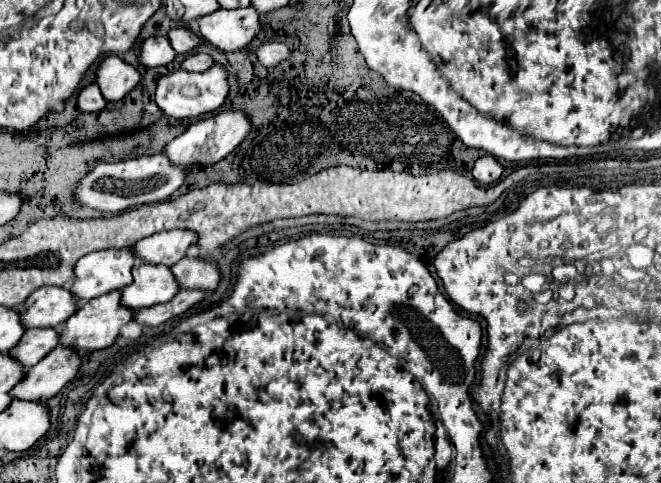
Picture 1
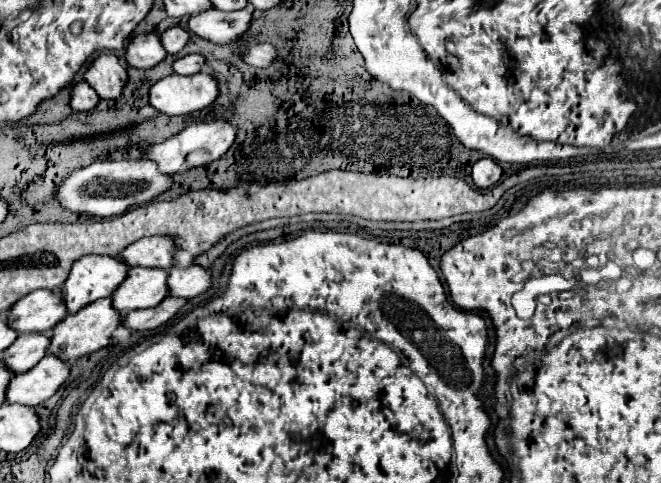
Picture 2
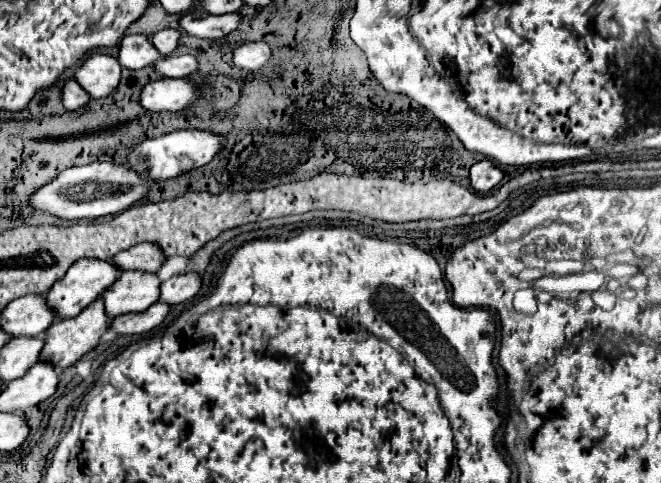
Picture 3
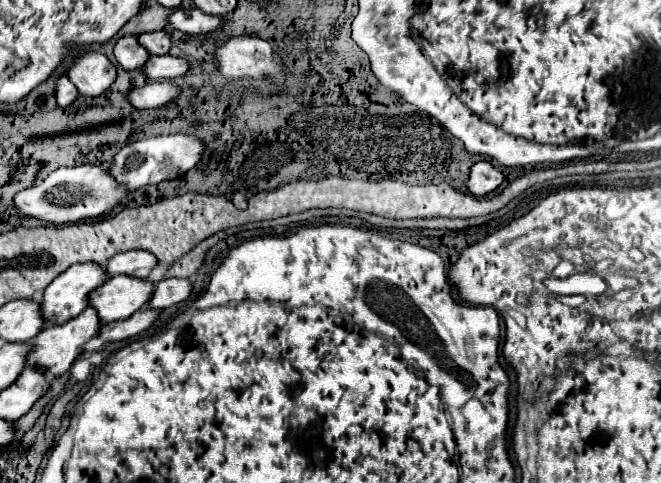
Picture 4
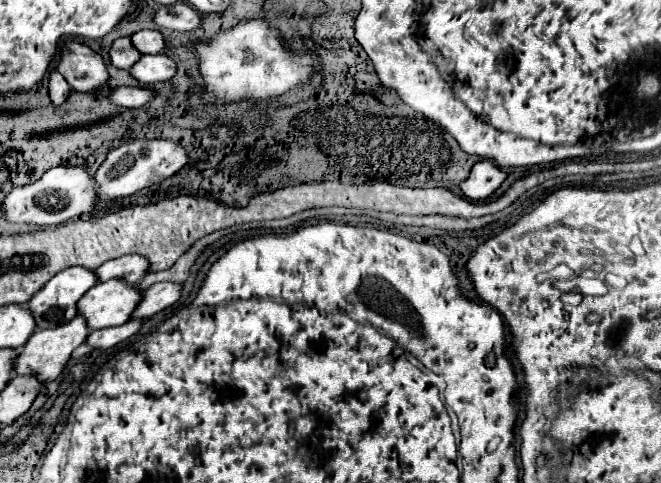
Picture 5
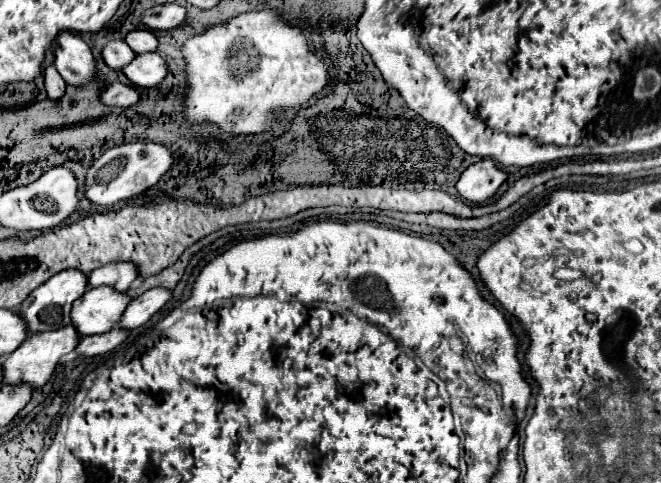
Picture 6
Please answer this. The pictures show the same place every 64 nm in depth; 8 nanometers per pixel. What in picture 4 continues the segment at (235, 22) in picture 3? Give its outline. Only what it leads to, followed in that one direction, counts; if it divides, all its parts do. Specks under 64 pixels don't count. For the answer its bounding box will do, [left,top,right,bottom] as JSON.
[170,8,224,34]

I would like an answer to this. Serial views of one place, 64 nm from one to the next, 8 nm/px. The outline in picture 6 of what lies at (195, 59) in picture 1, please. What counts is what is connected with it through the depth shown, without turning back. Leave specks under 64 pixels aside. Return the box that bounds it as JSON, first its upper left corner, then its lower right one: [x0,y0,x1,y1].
[122,52,168,88]

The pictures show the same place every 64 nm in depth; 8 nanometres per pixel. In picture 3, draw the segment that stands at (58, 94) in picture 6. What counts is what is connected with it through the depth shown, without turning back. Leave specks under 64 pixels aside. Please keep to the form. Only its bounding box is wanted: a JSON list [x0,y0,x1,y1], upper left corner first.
[62,80,92,110]

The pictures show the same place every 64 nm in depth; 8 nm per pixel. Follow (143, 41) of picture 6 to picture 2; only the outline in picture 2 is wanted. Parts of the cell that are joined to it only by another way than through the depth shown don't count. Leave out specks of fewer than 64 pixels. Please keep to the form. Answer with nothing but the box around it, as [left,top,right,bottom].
[160,26,190,54]

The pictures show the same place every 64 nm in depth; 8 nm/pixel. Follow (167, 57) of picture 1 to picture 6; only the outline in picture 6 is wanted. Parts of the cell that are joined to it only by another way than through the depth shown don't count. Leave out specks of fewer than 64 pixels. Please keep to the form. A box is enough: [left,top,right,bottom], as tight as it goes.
[102,40,136,70]

